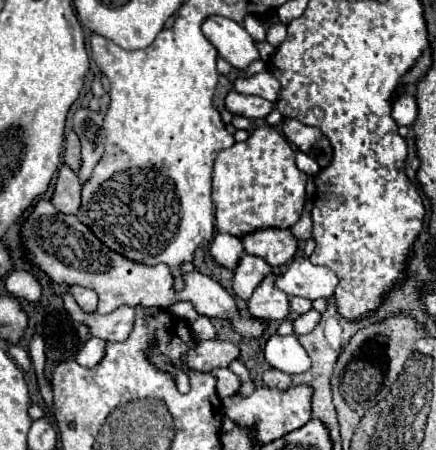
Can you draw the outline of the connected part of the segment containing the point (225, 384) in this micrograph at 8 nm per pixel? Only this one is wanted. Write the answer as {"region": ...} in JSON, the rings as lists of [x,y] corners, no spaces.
{"region":[[[214,368],[212,376],[216,378],[216,390],[220,398],[228,398],[242,388],[242,380],[228,368]]]}

